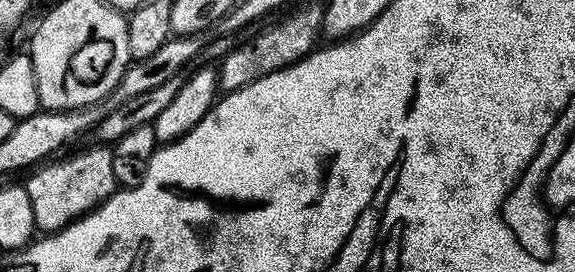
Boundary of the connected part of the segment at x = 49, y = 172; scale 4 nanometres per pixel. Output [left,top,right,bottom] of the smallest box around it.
[23,146,117,233]

